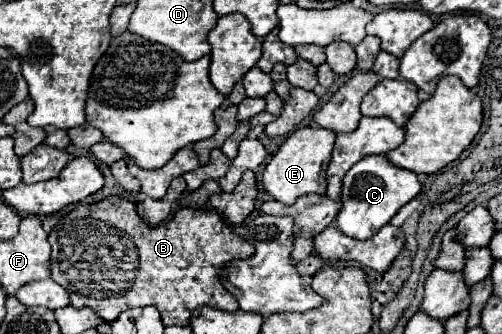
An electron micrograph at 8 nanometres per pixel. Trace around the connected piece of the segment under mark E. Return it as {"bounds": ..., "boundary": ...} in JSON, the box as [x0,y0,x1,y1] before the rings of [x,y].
{"bounds":[263,128,337,204],"boundary":[[[299,128],[295,130],[285,144],[275,152],[275,156],[271,158],[271,162],[267,164],[265,172],[263,172],[263,186],[265,190],[279,202],[283,204],[293,204],[299,196],[305,194],[325,194],[327,190],[327,166],[331,160],[331,152],[333,152],[333,144],[335,144],[337,134],[333,134],[331,130],[323,130],[323,128]]]}

